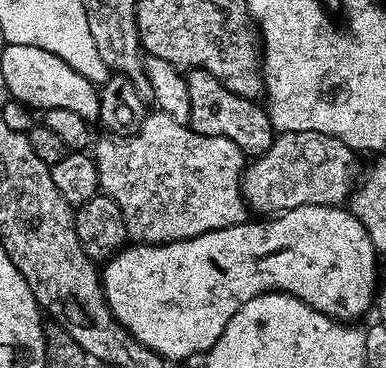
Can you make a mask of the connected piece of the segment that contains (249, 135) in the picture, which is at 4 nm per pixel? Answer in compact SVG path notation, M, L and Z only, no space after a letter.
M191 68L185 73L188 86L188 110L190 111L190 127L193 132L205 136L228 138L228 142L236 142L247 157L262 156L272 146L275 130L270 116L261 103L240 98L240 94L232 94L228 86L224 86L208 70Z

